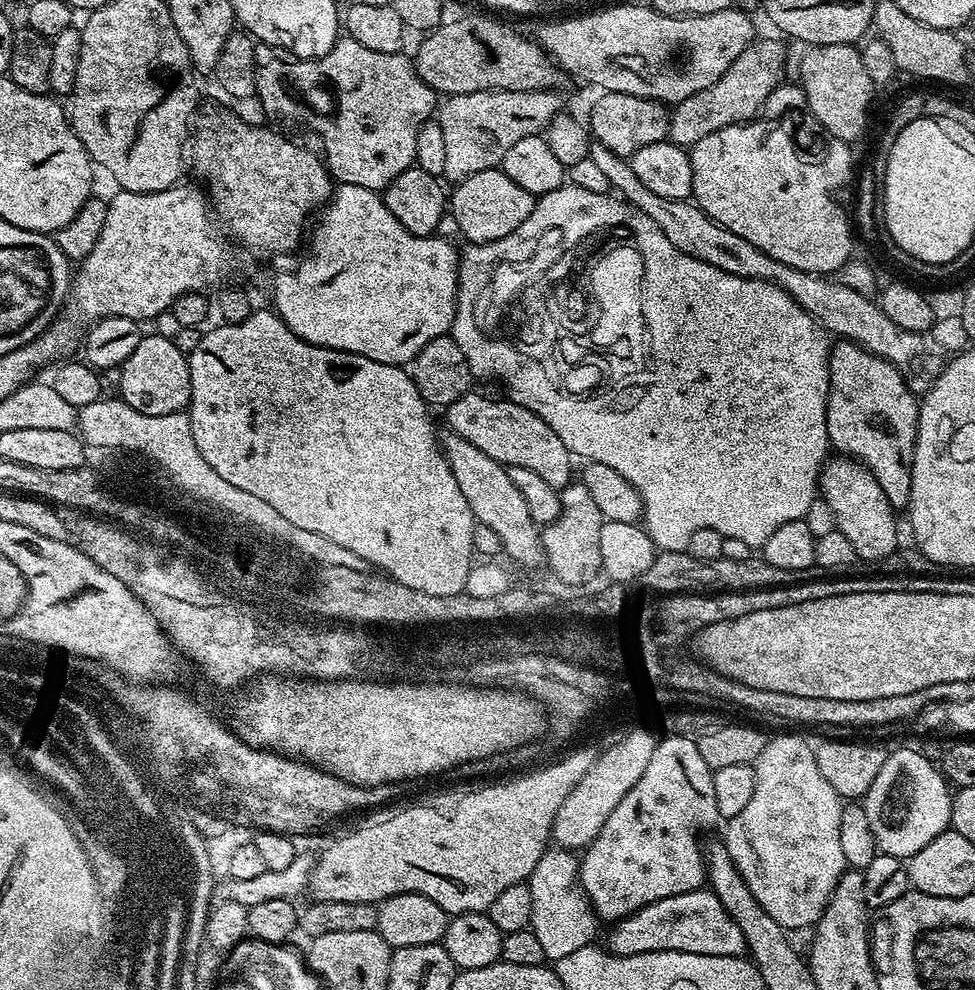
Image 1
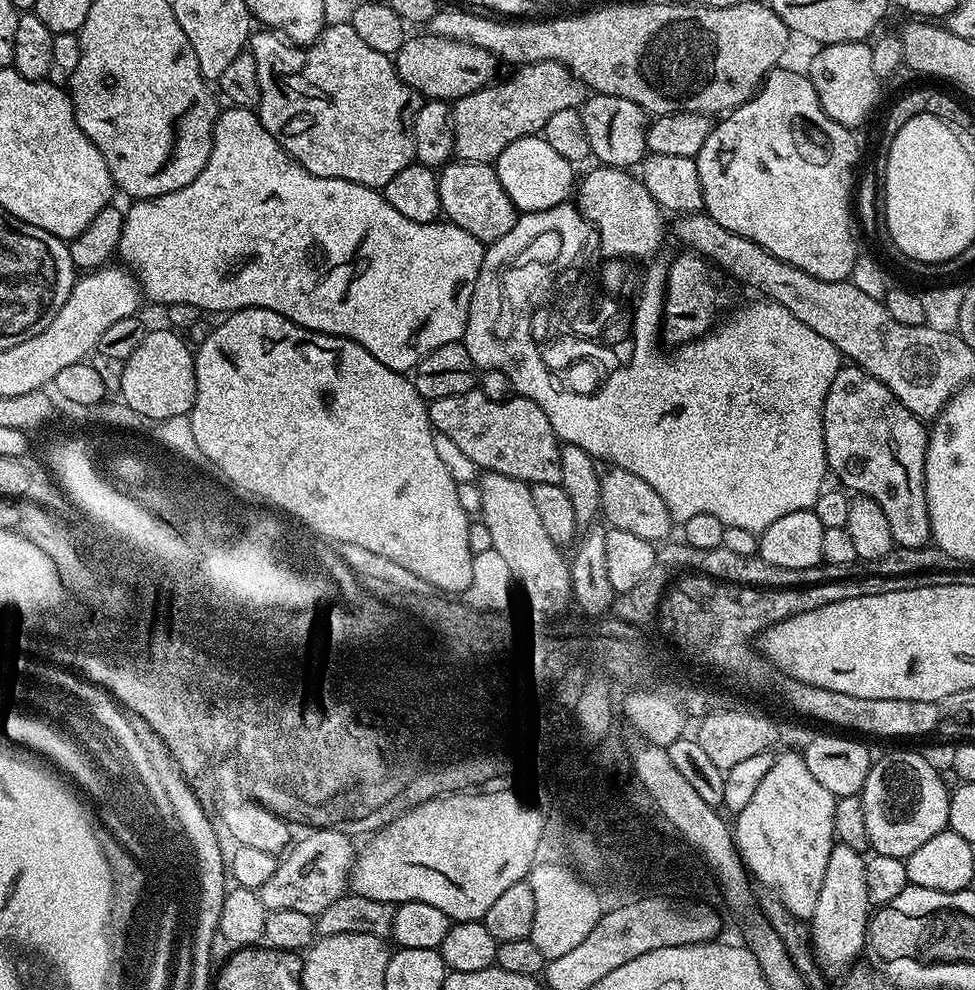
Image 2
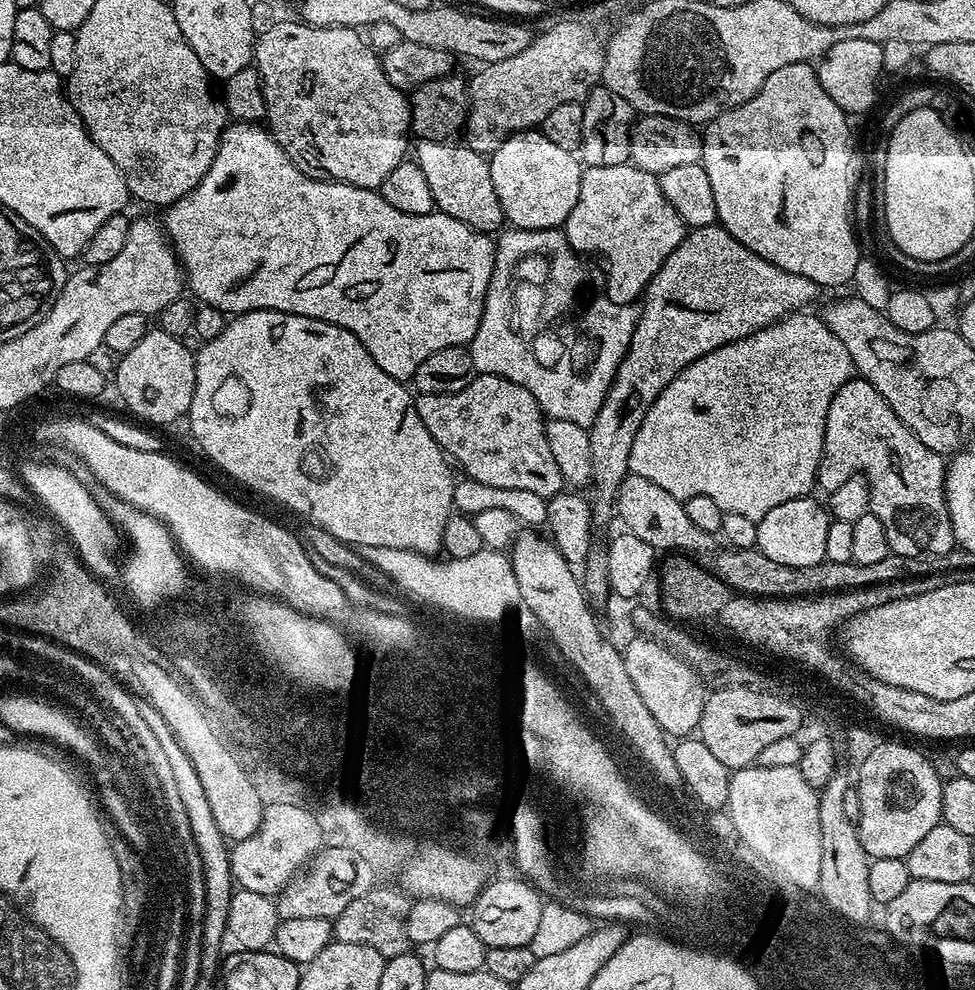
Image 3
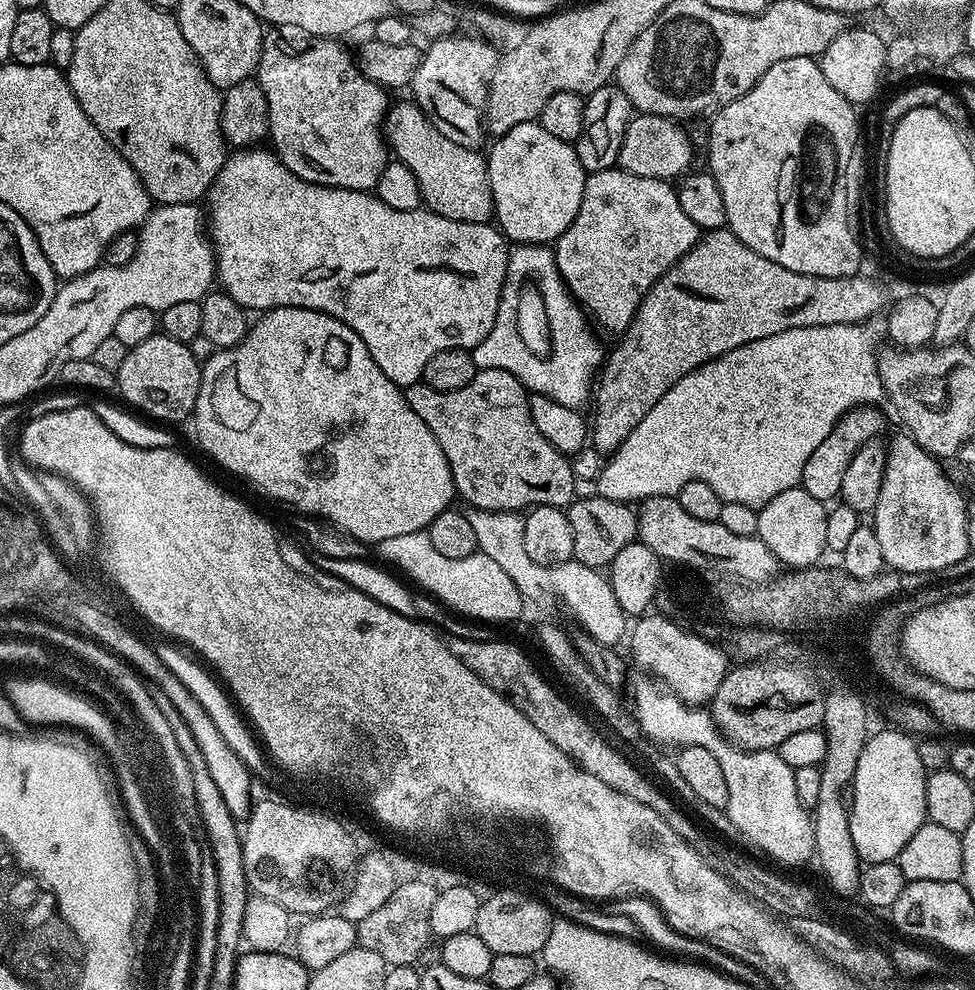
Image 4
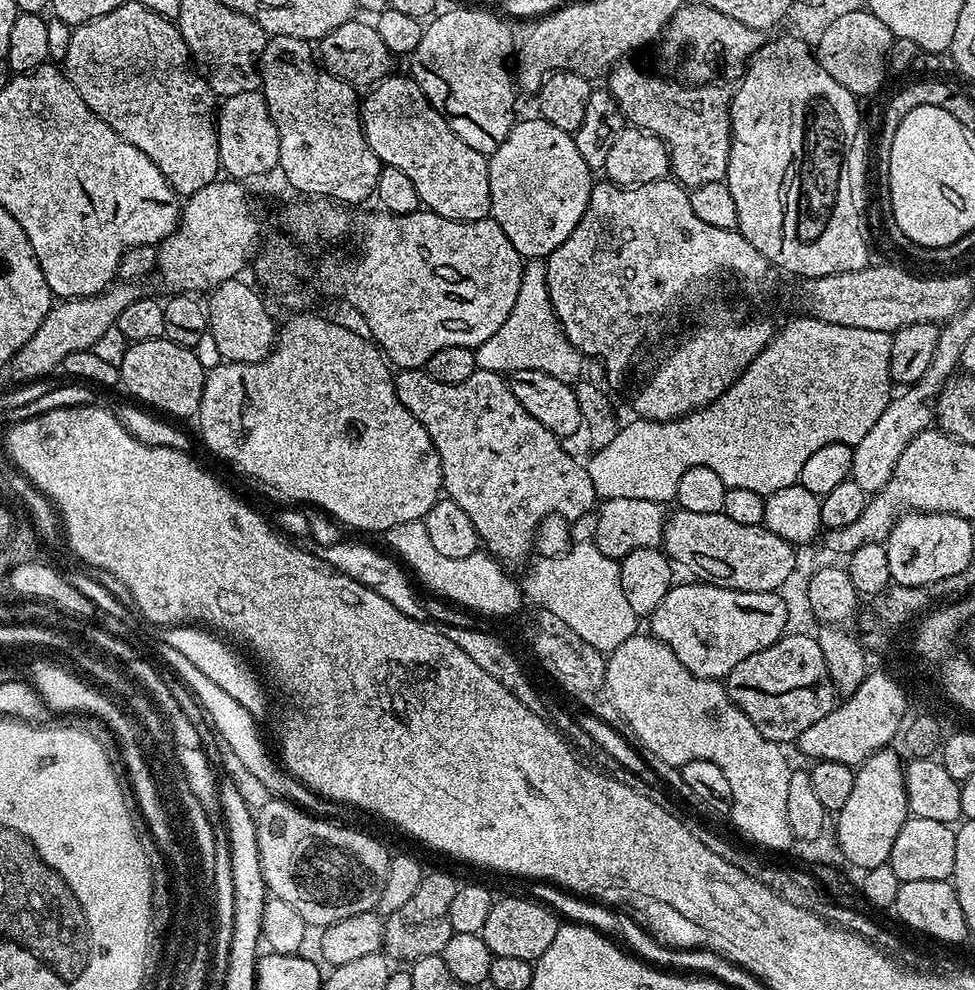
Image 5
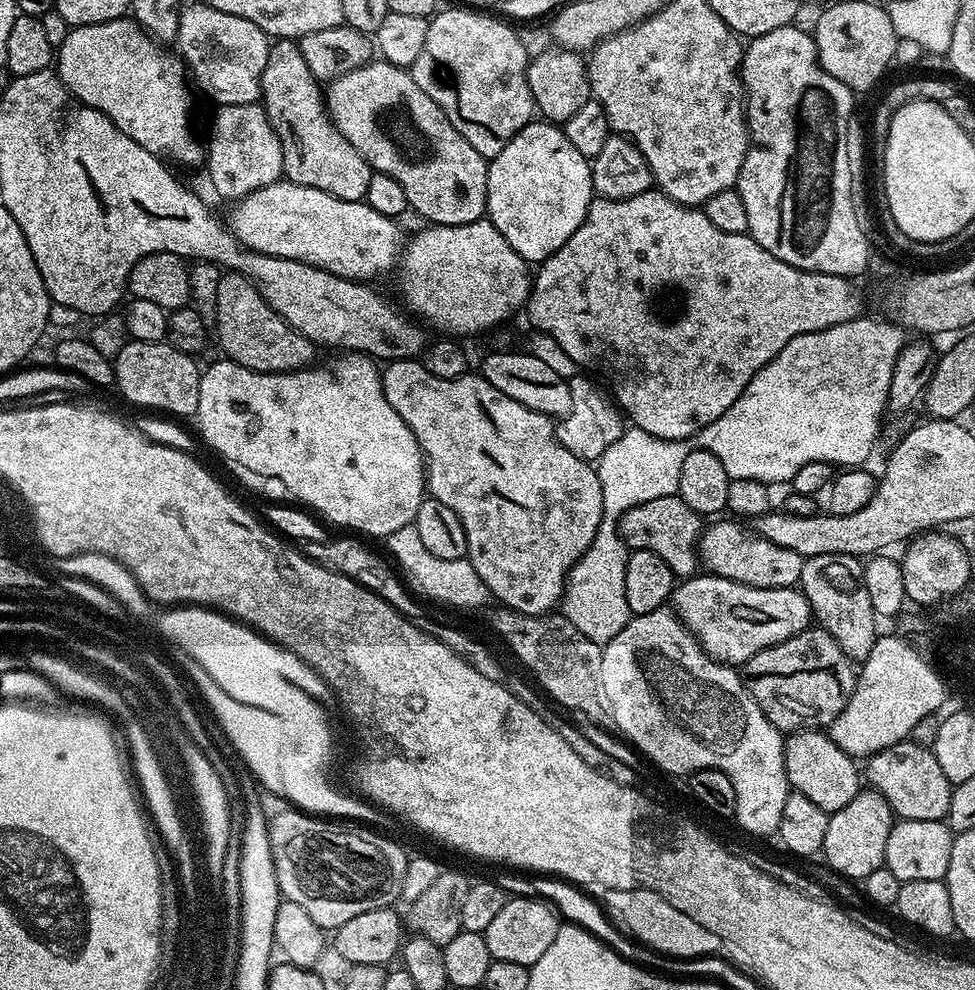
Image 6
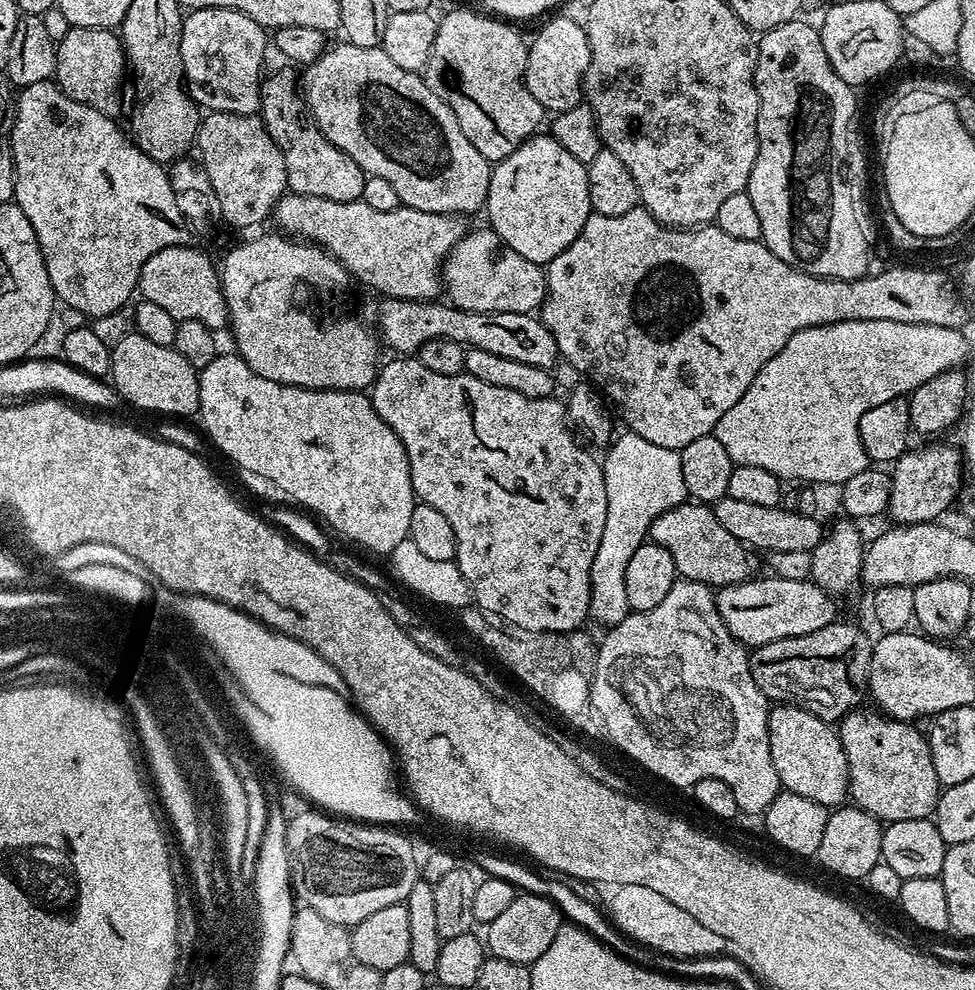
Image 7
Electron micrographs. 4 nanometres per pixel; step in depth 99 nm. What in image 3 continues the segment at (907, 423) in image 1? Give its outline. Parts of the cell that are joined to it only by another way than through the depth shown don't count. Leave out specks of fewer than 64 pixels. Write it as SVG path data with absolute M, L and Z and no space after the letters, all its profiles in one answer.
M853 378L834 394L830 410L826 414L824 445L820 455L820 468L816 471L819 487L825 493L838 490L842 482L852 476L863 476L868 482L868 499L871 511L882 522L888 539L888 551L893 556L942 556L957 547L956 535L950 522L948 503L944 497L944 473L946 460L930 446L918 442L918 438L894 414L890 402L874 390L870 381Z

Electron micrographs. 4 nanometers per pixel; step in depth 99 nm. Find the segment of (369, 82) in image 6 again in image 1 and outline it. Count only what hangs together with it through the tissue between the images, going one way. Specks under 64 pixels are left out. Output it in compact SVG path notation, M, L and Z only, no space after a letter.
M503 167L478 170L478 174L470 174L453 188L456 189L453 192L451 189L450 192L450 215L456 219L459 235L464 235L468 244L489 244L498 238L506 238L506 234L514 234L514 230L518 230L518 226L522 226L522 222L530 218L537 202L537 197L522 190L522 186L514 182L514 178L504 173Z

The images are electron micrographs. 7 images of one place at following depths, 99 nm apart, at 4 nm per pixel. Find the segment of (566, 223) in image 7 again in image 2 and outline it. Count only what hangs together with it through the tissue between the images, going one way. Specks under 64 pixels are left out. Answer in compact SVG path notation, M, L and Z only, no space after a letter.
M543 135L523 136L510 142L510 146L506 146L506 150L502 150L500 157L494 161L494 167L498 182L502 182L502 190L506 190L510 202L514 202L517 213L550 210L573 195L574 166L562 158L562 154L557 154Z

